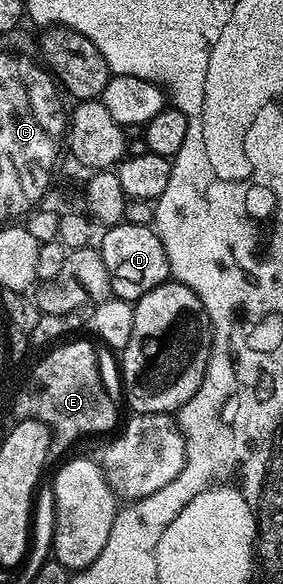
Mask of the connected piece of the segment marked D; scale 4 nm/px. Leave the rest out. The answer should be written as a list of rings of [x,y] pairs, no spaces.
[[[123,221],[109,226],[98,250],[106,267],[111,294],[117,299],[135,301],[150,293],[150,289],[169,282],[166,249],[162,249],[162,241],[151,226],[143,227]]]

